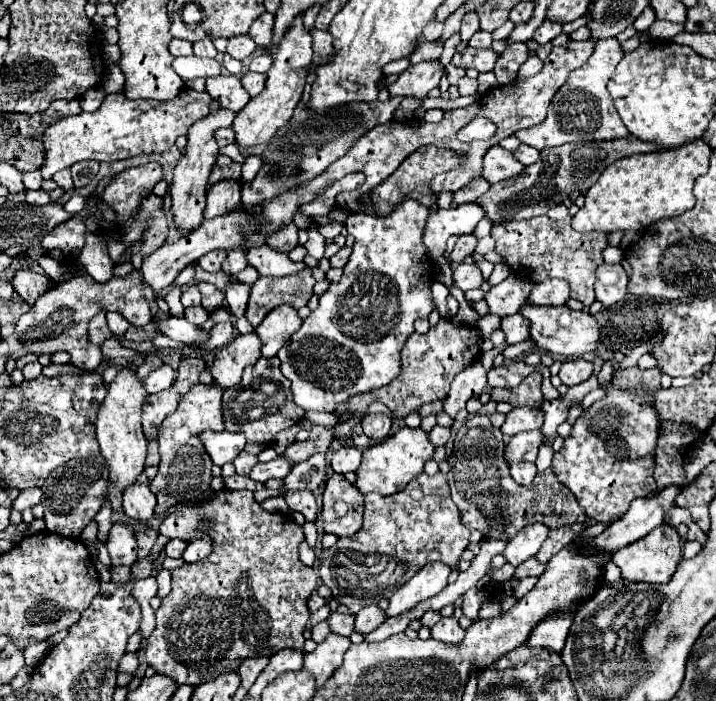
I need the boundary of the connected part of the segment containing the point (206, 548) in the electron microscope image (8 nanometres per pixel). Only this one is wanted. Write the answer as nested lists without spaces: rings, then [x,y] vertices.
[[[207,539],[191,541],[183,553],[183,561],[185,563],[197,563],[197,561],[205,559],[209,553],[211,553],[211,541],[207,541]]]

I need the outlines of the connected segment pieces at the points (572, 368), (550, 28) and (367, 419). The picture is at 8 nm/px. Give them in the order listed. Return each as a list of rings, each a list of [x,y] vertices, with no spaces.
[[[567,359],[559,371],[559,377],[561,377],[563,385],[567,385],[567,387],[579,385],[585,379],[589,379],[591,375],[593,375],[593,363],[587,359]]]
[[[545,21],[541,27],[535,29],[535,33],[533,33],[533,41],[537,41],[539,45],[543,45],[543,43],[553,41],[559,33],[561,33],[561,25],[551,23],[551,21]]]
[[[365,415],[363,421],[363,433],[375,441],[383,441],[385,437],[389,437],[391,431],[391,419],[387,415]]]

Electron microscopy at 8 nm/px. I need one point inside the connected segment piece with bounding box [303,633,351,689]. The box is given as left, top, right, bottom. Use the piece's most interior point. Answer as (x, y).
(328, 656)

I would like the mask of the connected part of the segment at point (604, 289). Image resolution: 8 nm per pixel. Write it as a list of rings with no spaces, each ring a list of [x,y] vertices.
[[[601,263],[597,267],[597,281],[595,281],[595,295],[605,307],[619,303],[627,295],[627,275],[621,263]]]

